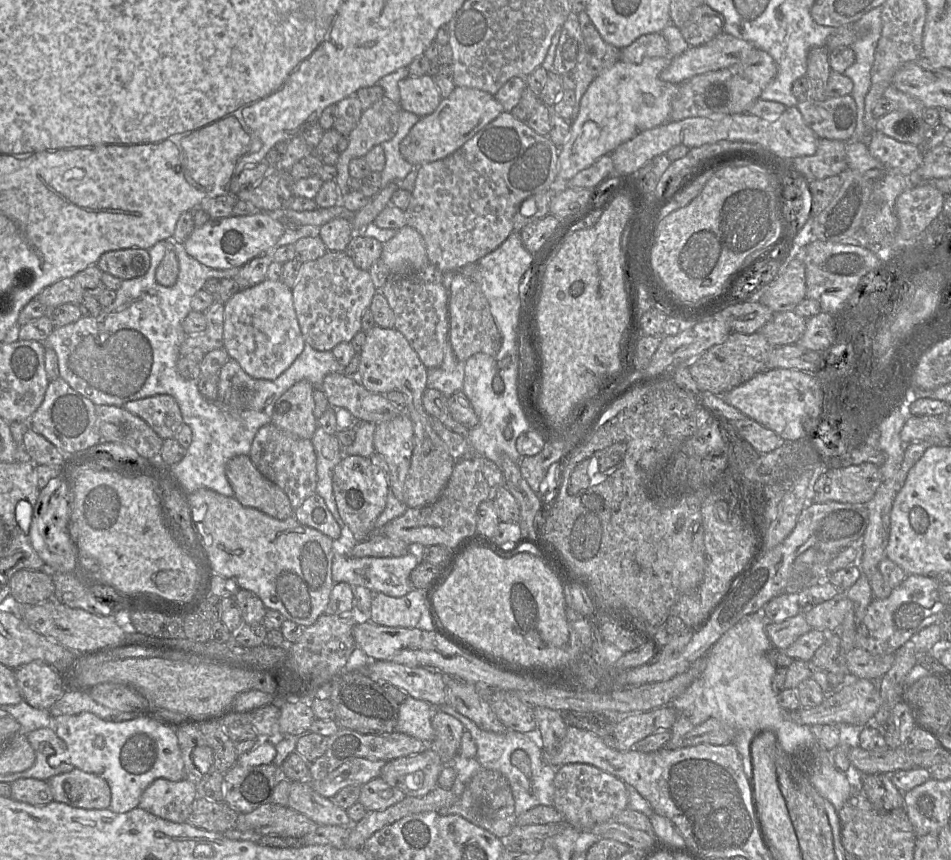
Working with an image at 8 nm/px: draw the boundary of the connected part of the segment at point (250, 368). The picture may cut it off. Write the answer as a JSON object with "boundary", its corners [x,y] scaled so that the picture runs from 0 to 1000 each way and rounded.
{"boundary":[[[283,324],[263,335],[252,336],[236,353],[234,402],[241,415],[247,417],[265,440],[291,440],[321,402],[307,336],[297,327]]]}

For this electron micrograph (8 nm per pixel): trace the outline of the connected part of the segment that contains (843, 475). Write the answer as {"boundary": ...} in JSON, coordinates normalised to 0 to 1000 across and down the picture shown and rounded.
{"boundary":[[[917,538],[871,544],[855,565],[855,584],[912,586],[927,562],[927,548]]]}

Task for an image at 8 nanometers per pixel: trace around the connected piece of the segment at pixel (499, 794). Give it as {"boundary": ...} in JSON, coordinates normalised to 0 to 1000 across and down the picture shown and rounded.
{"boundary":[[[507,893],[490,912],[483,929],[474,937],[464,940],[464,948],[483,948],[526,976],[531,976],[543,959],[544,948],[538,920],[533,906],[525,898]]]}

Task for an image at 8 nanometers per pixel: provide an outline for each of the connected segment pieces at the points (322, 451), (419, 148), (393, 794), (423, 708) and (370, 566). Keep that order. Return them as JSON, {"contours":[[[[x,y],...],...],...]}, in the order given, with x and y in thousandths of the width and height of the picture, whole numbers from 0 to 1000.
{"contours":[[[[335,495],[330,502],[328,515],[332,526],[333,562],[331,573],[341,580],[356,612],[364,613],[354,593],[349,569],[351,543],[361,531],[360,519],[352,505],[345,505]]],[[[479,100],[472,112],[464,115],[454,131],[442,136],[435,144],[421,166],[421,178],[435,194],[467,185],[529,129],[528,122],[517,109],[499,102]]],[[[395,903],[380,914],[376,931],[386,944],[405,942],[420,931],[427,923],[422,919],[411,915],[401,903]]],[[[429,808],[420,820],[415,851],[434,856],[449,865],[455,862],[457,852],[454,845],[456,822],[451,817]]],[[[352,641],[349,653],[349,673],[351,678],[364,677],[368,681],[383,681],[392,690],[401,688],[411,694],[422,694],[431,688],[434,683],[431,678],[431,666],[444,653],[438,641],[431,641],[420,648],[381,648],[373,649],[364,644],[364,641]]]]}

